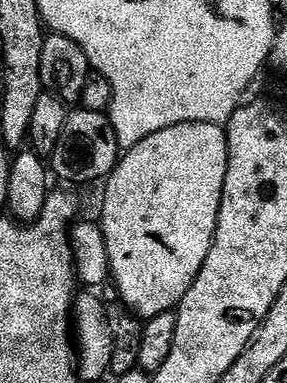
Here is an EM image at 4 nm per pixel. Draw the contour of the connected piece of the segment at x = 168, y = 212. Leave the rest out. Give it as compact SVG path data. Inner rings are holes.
M180 123L176 127L164 127L164 131L156 131L156 135L148 135L136 147L125 150L118 158L118 166L105 178L104 186L106 190L102 193L102 217L100 224L104 231L104 243L108 243L108 259L110 260L110 276L112 285L118 288L118 293L122 296L122 301L127 305L131 314L142 319L149 319L177 310L178 305L188 295L196 275L200 275L200 267L204 267L204 259L208 259L208 251L214 246L214 232L218 226L218 216L220 215L220 203L222 202L222 192L226 182L226 172L228 171L228 143L226 142L226 130L222 125L212 123Z

